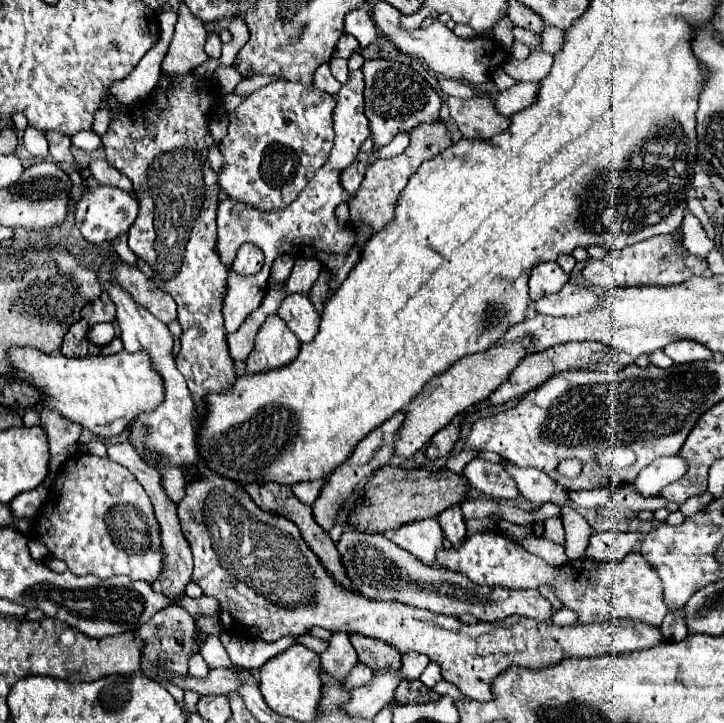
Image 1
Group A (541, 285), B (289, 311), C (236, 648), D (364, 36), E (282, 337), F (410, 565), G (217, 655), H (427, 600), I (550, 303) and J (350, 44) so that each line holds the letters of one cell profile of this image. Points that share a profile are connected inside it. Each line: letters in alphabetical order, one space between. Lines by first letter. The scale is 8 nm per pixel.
A
B
C
D
E
F H
G
I
J

